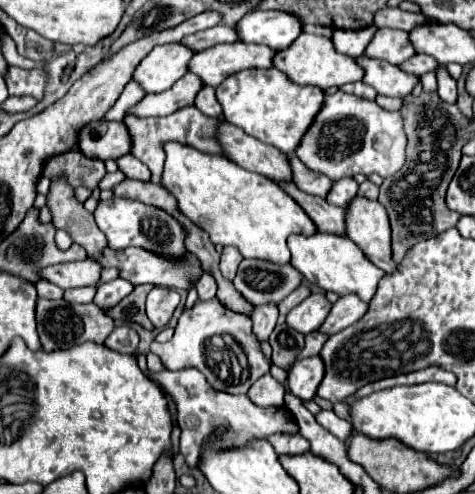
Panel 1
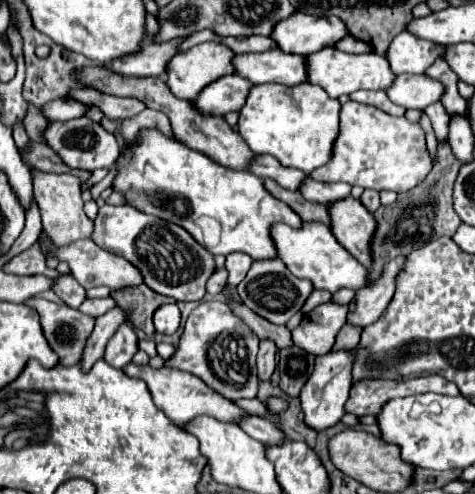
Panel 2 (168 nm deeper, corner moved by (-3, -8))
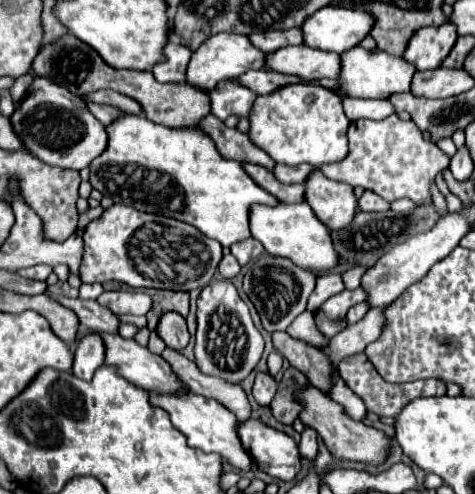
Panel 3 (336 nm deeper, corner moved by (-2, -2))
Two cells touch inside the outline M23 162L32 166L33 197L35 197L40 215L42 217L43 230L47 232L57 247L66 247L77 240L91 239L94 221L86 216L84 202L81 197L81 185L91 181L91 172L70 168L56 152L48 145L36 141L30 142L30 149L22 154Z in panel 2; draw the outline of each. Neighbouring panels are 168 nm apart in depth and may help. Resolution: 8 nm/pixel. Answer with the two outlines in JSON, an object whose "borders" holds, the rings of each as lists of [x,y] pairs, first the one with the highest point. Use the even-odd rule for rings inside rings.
{"borders":[[[[31,141],[30,149],[22,154],[22,157],[26,165],[32,166],[35,170],[39,170],[40,172],[73,174],[80,180],[81,185],[85,185],[88,181],[91,181],[91,172],[70,168],[48,145]]],[[[35,169],[31,171],[31,176],[33,197],[40,207],[43,230],[47,232],[55,246],[66,247],[77,240],[91,239],[95,224],[84,212],[80,180],[73,174],[45,173]]]]}

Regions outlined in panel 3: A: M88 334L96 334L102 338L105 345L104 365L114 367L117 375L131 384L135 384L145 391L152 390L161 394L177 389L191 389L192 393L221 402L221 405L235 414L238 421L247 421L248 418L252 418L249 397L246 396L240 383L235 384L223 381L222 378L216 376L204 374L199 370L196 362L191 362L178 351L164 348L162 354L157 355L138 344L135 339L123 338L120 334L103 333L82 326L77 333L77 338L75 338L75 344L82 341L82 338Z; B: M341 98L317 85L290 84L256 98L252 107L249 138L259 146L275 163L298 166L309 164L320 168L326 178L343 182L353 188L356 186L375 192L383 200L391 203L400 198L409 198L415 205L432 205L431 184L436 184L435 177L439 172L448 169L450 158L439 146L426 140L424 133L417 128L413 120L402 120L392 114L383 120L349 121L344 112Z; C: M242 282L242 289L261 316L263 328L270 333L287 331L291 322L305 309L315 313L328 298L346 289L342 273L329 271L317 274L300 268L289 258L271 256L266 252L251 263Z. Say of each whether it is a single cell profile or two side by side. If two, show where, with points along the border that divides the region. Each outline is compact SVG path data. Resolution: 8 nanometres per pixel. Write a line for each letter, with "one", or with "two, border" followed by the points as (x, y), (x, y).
A: two, border (160, 354), (170, 367), (172, 373), (188, 388)
B: two, border (351, 121), (347, 129), (348, 152), (346, 156), (338, 161), (326, 163), (319, 167)
C: two, border (318, 274), (314, 288), (307, 299), (306, 308)

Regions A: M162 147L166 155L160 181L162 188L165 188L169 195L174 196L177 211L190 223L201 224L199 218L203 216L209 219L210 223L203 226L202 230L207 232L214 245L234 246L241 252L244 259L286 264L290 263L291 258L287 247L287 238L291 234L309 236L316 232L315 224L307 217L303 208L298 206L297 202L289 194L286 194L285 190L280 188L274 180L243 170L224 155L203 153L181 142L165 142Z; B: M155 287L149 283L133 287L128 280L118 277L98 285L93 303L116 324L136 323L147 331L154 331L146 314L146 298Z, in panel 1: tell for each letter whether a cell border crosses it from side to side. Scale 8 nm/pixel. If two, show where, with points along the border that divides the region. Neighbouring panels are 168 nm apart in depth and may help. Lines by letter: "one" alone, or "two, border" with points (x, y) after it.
A: one
B: two, border (133, 287), (119, 303), (116, 303), (106, 312)

